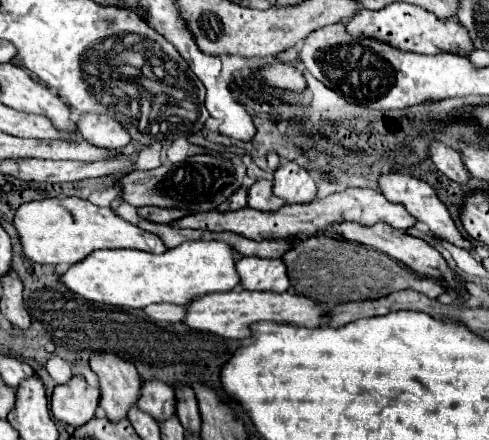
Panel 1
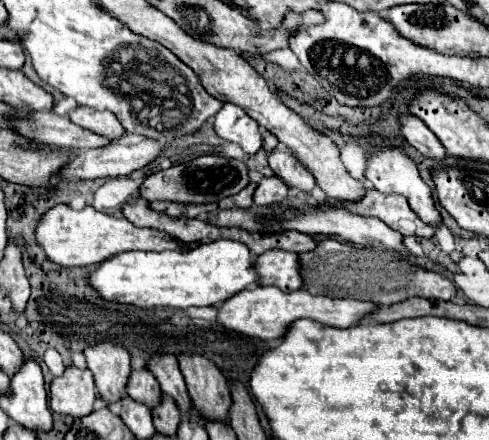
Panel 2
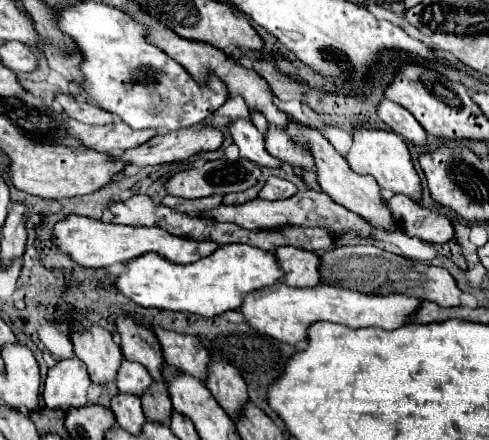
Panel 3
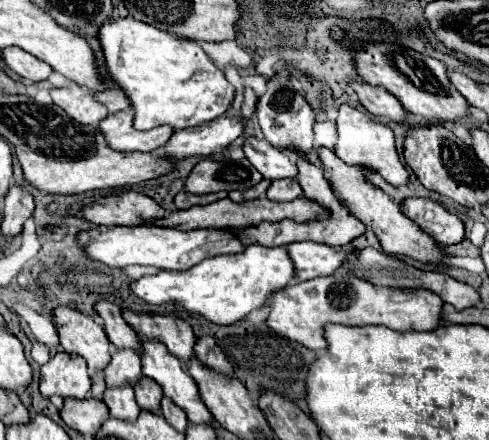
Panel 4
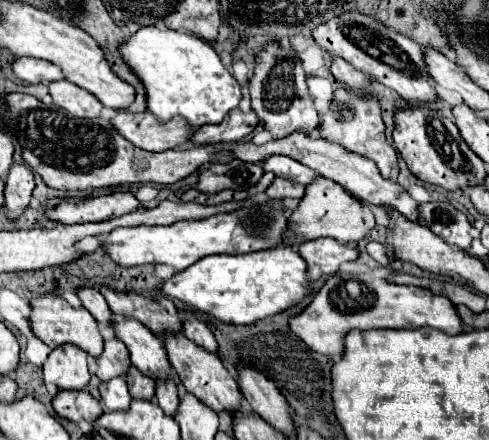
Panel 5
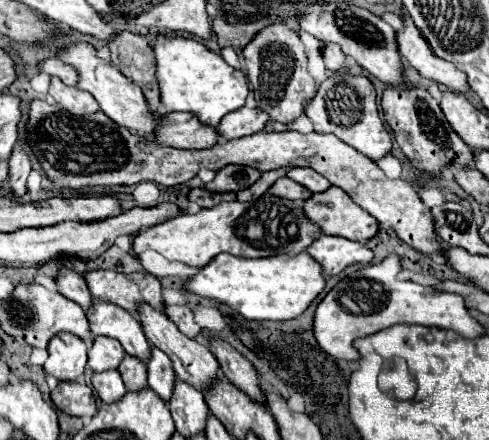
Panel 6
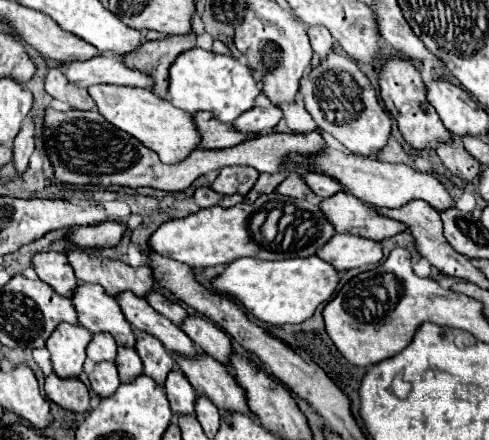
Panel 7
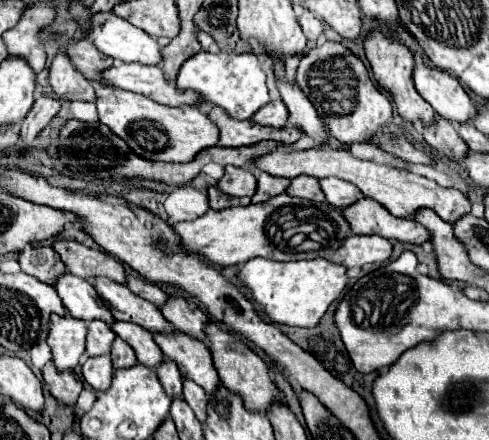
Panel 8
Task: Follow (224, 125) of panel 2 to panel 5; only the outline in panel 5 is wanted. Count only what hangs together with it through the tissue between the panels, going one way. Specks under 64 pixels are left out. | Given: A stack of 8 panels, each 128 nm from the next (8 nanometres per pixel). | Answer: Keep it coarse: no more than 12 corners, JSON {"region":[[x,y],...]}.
{"region":[[268,156],[260,162],[264,172],[310,184],[316,178],[308,166],[288,156]]}

